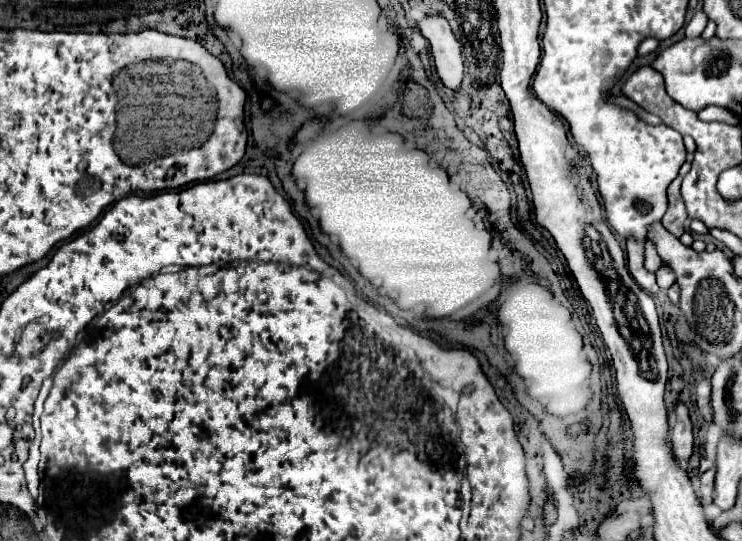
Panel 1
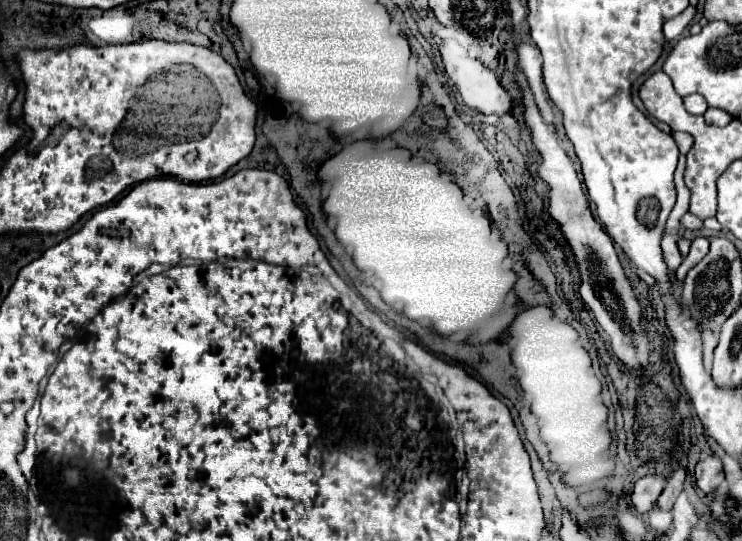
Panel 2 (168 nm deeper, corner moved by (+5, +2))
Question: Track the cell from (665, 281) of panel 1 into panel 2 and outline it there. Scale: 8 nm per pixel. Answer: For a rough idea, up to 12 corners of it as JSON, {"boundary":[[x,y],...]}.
{"boundary":[[664,236],[660,246],[668,270],[682,264],[674,236]]}

